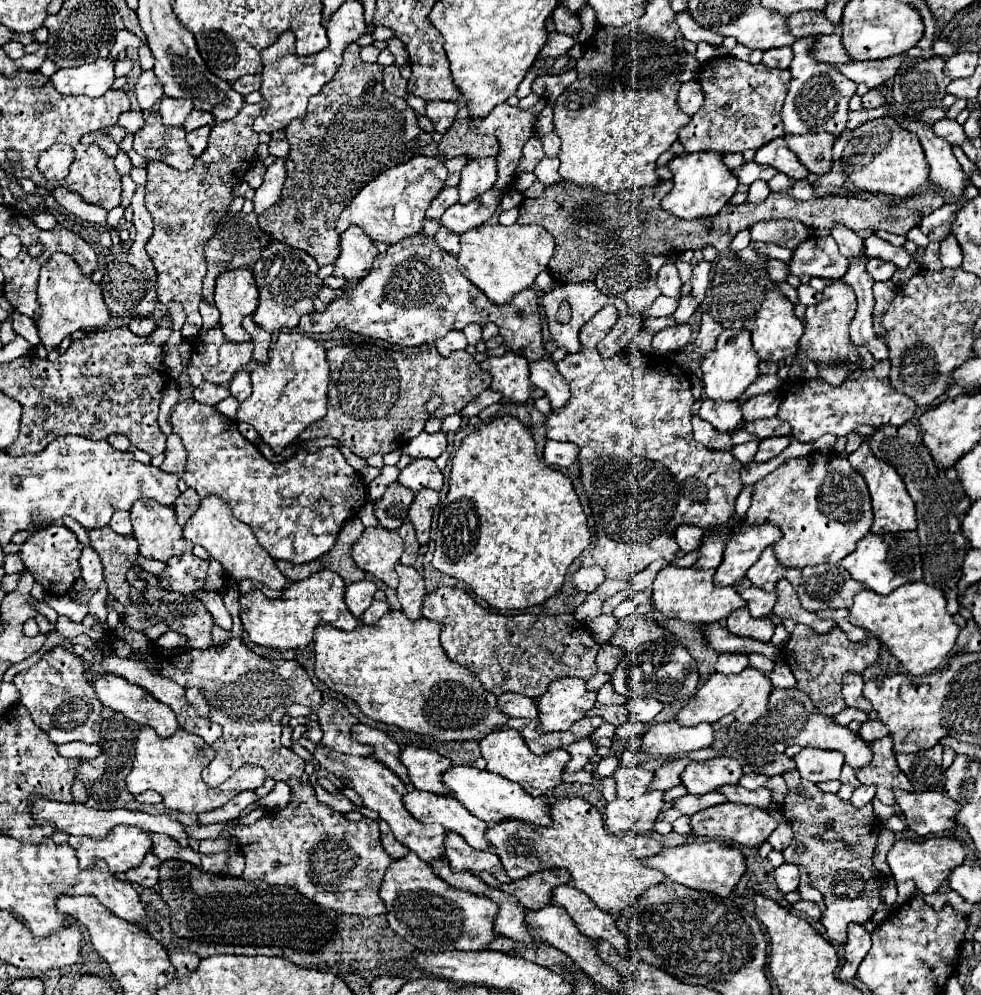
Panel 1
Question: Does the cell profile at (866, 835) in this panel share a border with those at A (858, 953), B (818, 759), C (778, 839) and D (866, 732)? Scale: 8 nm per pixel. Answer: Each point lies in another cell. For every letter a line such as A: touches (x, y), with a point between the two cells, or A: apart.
A: touches (847, 929)
B: touches (804, 778)
C: touches (792, 832)
D: apart

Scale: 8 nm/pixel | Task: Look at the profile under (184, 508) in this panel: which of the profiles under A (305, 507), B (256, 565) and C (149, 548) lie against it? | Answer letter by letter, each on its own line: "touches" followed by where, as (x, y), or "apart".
A: touches (195, 491)
B: touches (192, 513)
C: touches (175, 517)

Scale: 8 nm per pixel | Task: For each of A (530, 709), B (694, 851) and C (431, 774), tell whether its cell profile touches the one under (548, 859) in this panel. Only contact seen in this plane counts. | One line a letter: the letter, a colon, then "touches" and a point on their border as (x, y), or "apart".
A: apart
B: touches (657, 869)
C: apart

